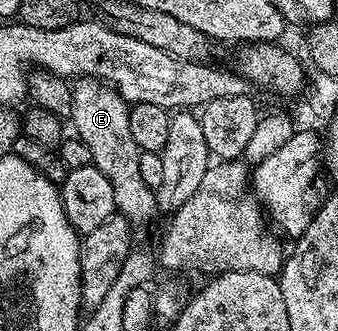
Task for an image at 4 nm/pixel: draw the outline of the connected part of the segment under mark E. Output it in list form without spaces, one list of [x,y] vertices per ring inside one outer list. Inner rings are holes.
[[[94,77],[79,78],[72,85],[71,124],[76,128],[73,129],[75,136],[86,143],[86,147],[90,147],[92,164],[98,167],[98,171],[102,171],[110,183],[117,210],[132,223],[148,221],[157,215],[156,194],[153,189],[146,187],[146,182],[138,172],[141,151],[130,132],[130,105],[123,95]]]

